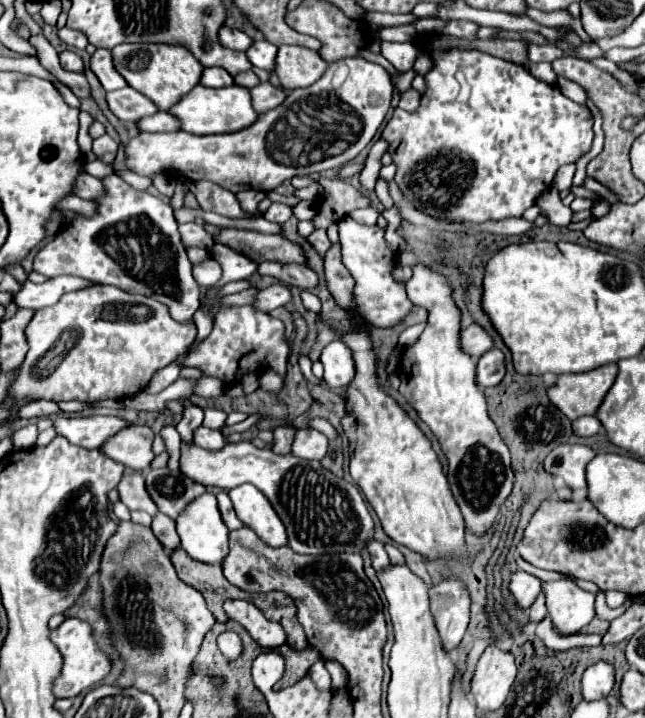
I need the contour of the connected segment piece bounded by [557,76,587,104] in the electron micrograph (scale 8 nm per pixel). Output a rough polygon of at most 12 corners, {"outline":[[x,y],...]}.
{"outline":[[559,76],[557,86],[575,102],[587,100],[577,82]]}

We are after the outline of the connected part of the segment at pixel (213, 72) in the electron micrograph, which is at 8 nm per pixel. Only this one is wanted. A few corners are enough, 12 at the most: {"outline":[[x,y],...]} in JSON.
{"outline":[[205,68],[201,84],[223,88],[233,84],[233,76],[223,68]]}

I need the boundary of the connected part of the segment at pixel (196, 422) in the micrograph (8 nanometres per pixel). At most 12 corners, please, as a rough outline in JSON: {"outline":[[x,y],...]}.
{"outline":[[189,400],[183,404],[183,418],[177,432],[193,440],[193,430],[203,422],[203,410]]}

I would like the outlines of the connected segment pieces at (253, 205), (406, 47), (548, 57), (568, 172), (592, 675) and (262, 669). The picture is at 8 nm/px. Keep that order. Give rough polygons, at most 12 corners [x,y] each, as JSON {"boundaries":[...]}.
{"boundaries":[[[244,190],[236,195],[241,208],[259,214],[258,204],[266,197],[259,190]],[[381,42],[381,54],[401,72],[413,68],[421,46]],[[527,44],[529,62],[565,56],[555,44]],[[575,164],[557,170],[555,188],[559,192],[571,186]],[[609,662],[583,674],[583,698],[601,700],[615,686]],[[261,652],[253,666],[253,682],[271,690],[283,676],[285,658]]]}

